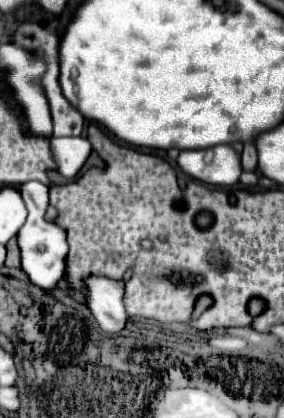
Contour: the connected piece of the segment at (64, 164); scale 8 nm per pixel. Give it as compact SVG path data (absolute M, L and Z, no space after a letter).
M52 137L50 151L54 151L58 173L66 179L72 179L88 159L92 145L86 137Z

